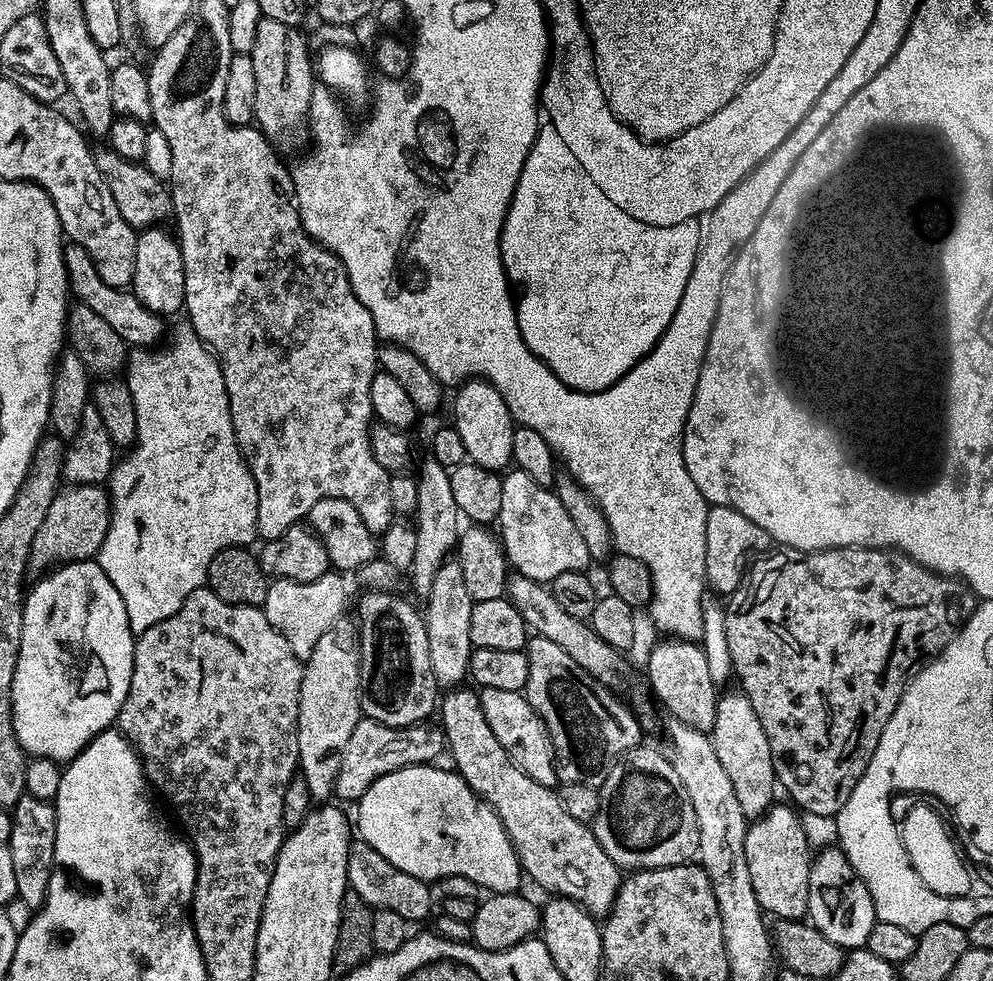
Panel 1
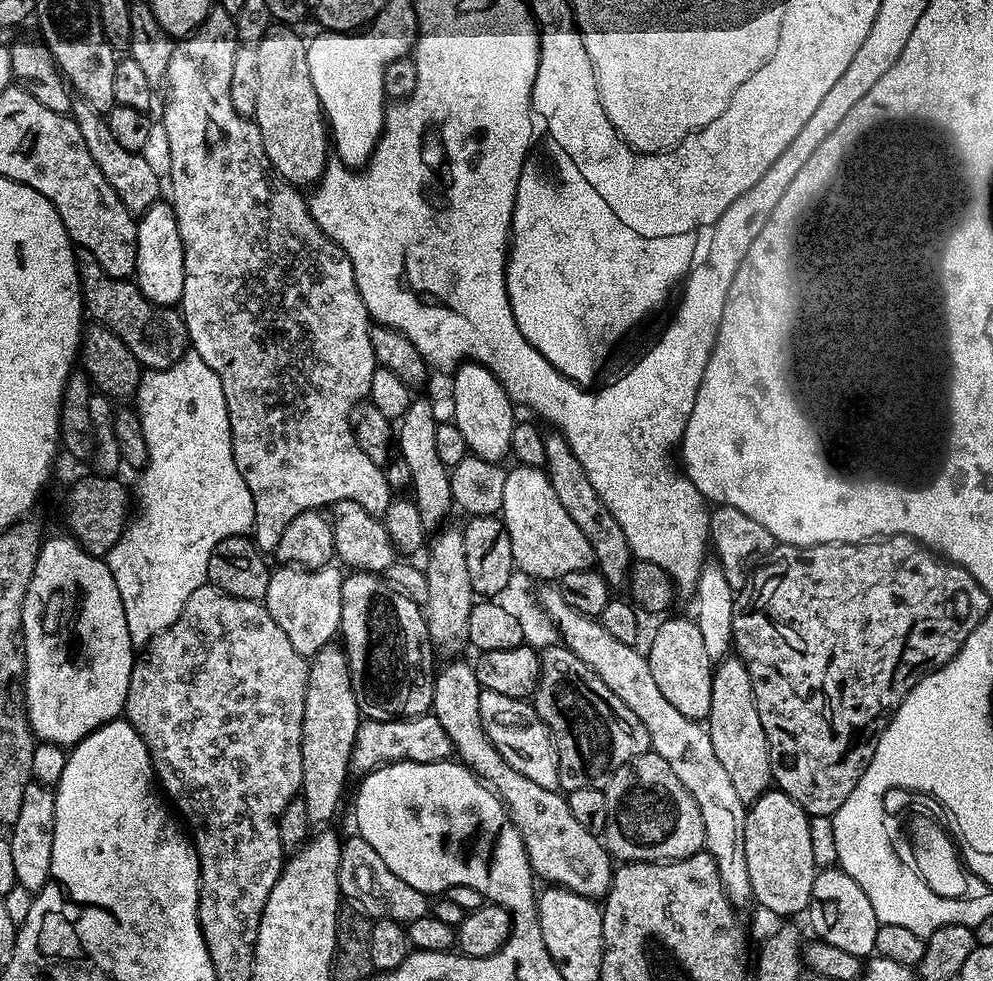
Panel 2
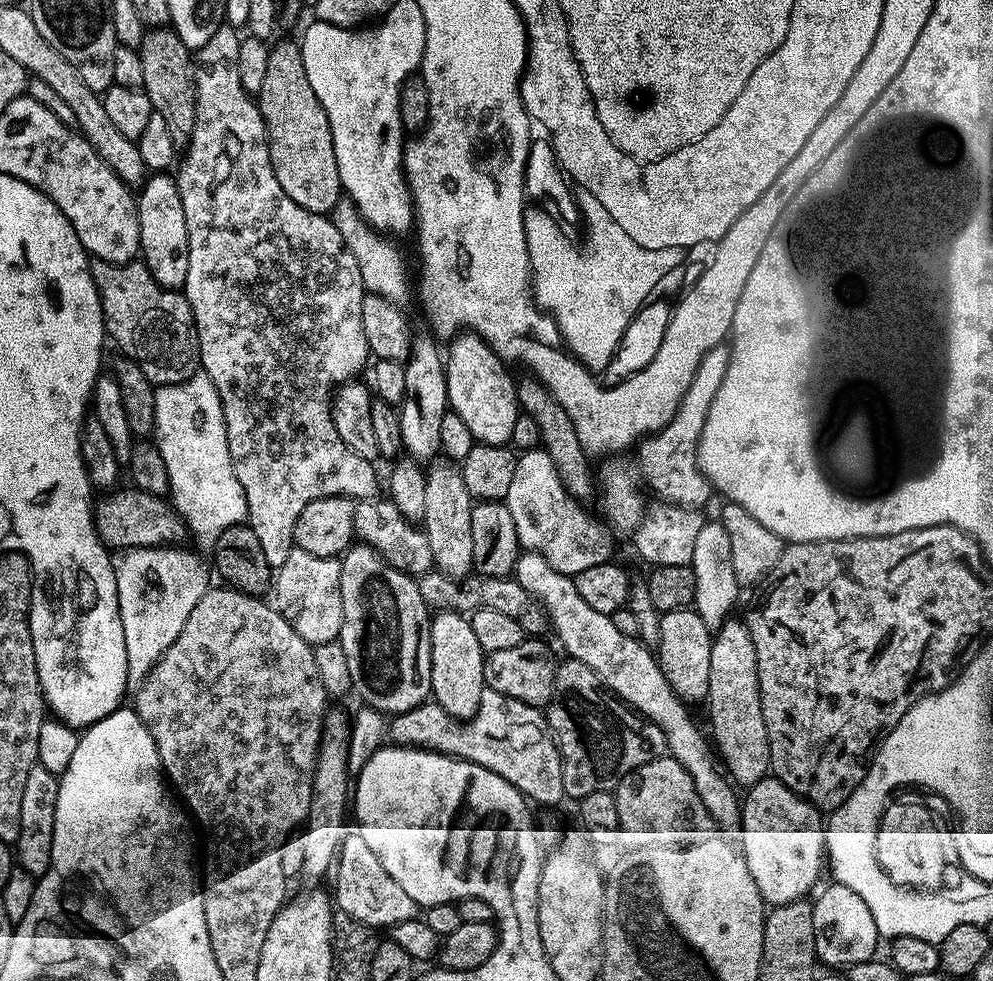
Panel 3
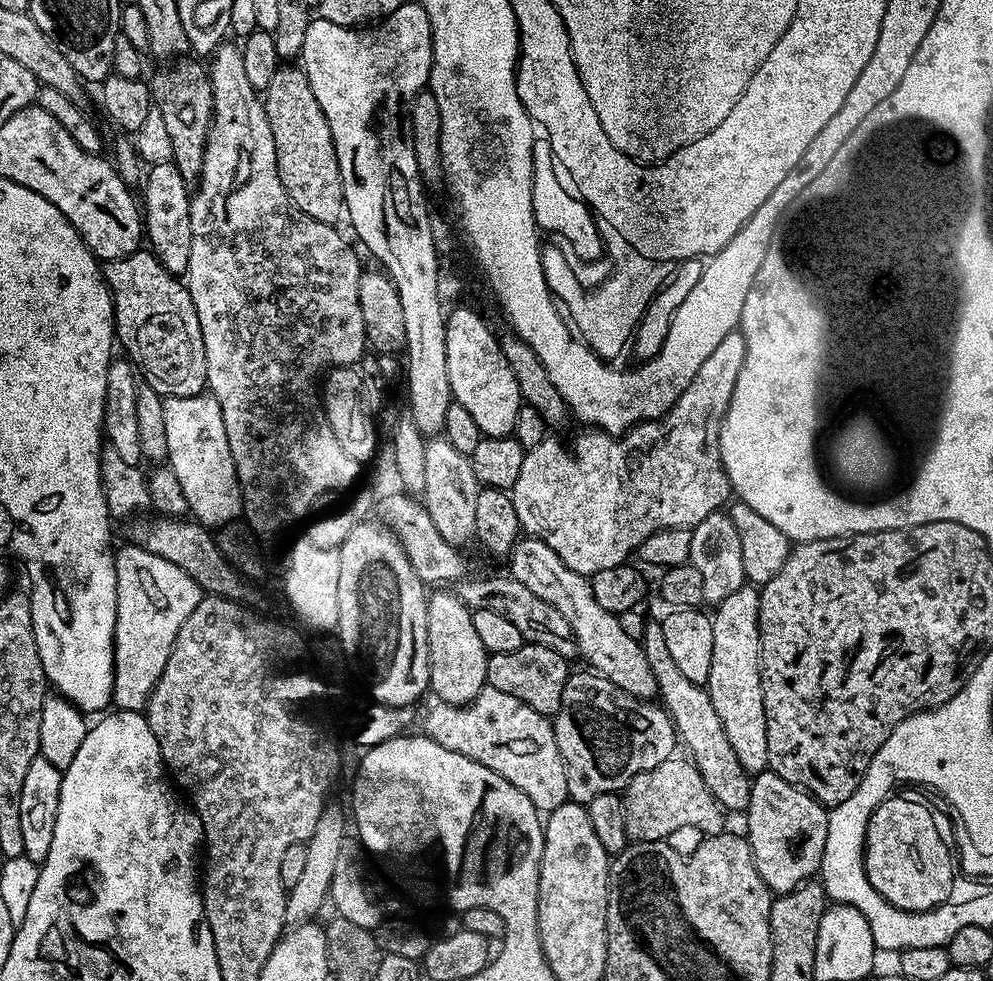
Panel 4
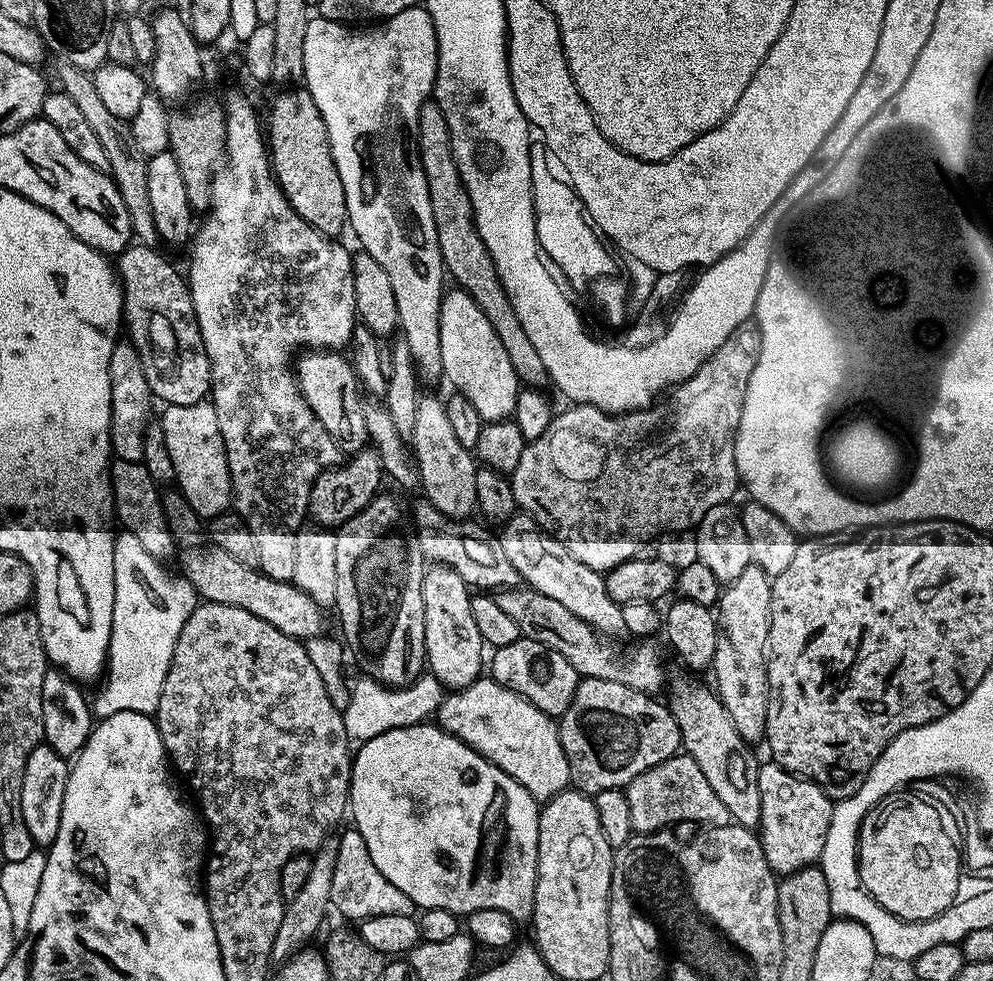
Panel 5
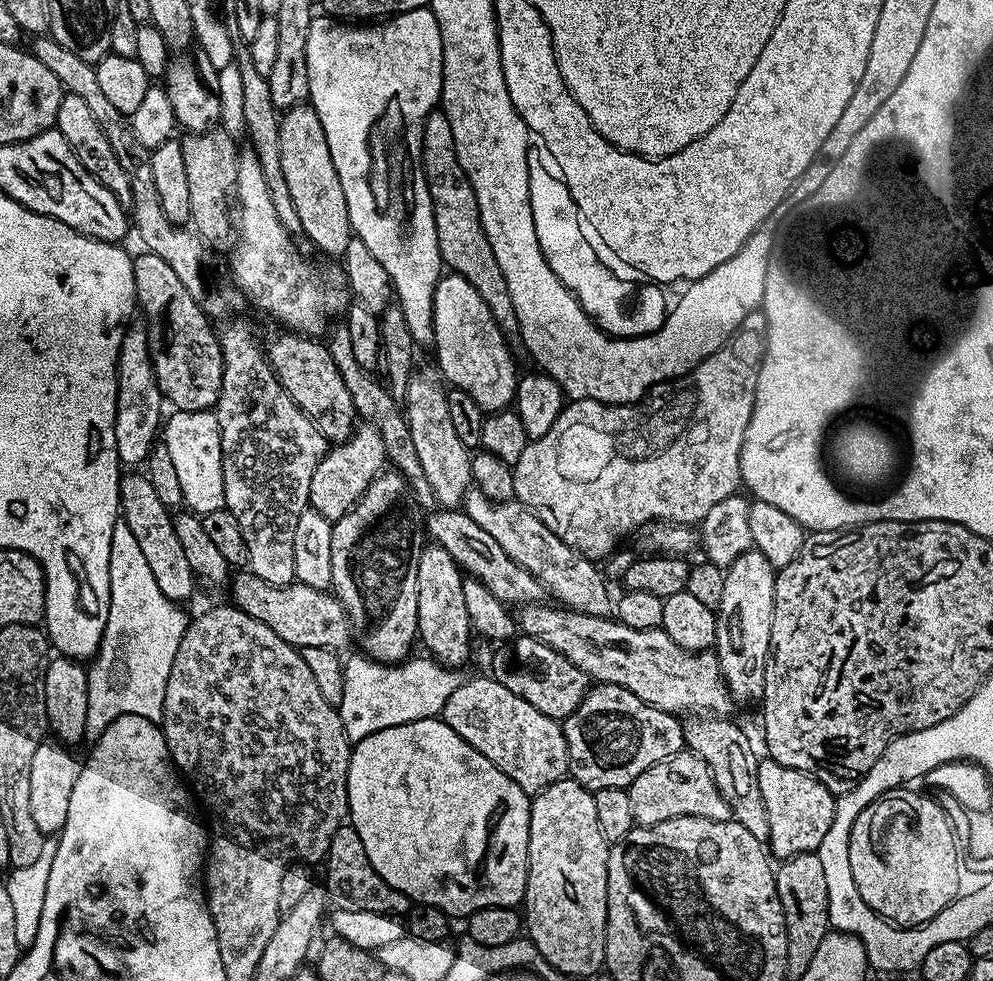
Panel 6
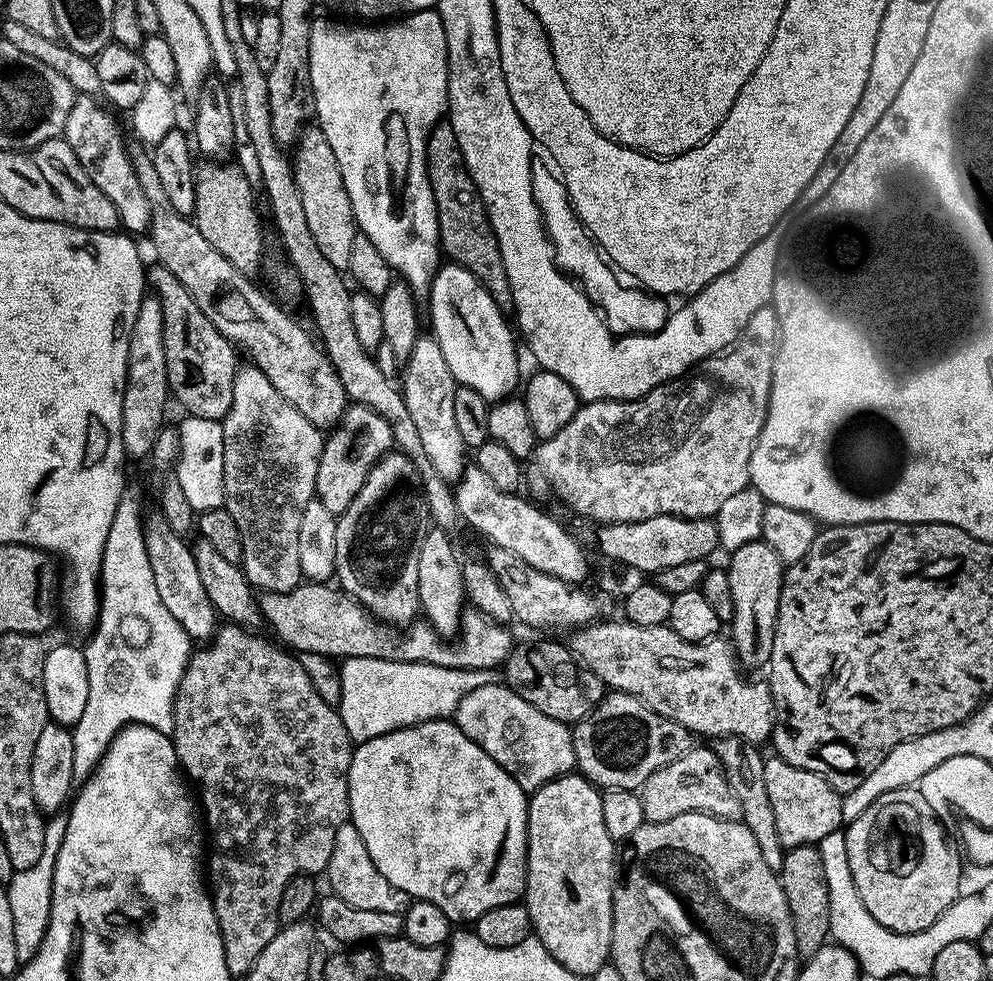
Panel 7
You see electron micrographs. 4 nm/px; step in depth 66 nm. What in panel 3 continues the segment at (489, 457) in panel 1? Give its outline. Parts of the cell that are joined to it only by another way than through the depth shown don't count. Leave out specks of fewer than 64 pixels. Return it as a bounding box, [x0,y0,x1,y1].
[446,334,522,445]

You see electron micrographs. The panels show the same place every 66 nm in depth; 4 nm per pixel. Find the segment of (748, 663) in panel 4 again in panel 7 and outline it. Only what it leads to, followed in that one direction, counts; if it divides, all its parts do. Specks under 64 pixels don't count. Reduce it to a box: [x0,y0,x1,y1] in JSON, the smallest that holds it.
[726,538,786,657]

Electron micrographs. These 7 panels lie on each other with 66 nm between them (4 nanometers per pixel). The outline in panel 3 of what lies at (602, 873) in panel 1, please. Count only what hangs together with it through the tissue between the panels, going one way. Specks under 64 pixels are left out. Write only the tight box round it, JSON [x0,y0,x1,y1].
[430,610,486,722]

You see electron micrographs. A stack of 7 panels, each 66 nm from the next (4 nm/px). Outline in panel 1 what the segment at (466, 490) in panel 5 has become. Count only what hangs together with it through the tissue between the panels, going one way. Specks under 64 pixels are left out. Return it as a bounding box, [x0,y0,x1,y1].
[423,558,473,690]

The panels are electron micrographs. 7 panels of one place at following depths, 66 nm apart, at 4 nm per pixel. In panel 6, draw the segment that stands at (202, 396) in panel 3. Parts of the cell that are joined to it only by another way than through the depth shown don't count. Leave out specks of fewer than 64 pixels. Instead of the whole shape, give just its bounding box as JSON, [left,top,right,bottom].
[162,410,225,514]

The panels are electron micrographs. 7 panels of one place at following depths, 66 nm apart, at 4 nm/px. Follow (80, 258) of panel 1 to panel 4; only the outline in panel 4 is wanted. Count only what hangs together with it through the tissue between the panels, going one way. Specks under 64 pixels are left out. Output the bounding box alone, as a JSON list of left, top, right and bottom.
[102,250,208,398]

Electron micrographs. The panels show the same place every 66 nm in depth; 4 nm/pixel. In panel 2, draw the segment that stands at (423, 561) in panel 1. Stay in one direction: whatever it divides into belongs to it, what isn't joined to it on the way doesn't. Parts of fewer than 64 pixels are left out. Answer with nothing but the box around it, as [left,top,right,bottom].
[398,399,453,530]

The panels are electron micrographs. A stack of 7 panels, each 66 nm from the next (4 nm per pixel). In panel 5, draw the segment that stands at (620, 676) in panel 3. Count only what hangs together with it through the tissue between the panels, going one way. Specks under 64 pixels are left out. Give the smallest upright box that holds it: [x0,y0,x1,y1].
[499,514,626,638]

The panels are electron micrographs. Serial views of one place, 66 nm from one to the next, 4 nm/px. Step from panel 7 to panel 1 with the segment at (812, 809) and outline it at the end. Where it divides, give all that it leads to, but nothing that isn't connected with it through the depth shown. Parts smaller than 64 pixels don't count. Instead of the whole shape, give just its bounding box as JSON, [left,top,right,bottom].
[746,803,814,920]

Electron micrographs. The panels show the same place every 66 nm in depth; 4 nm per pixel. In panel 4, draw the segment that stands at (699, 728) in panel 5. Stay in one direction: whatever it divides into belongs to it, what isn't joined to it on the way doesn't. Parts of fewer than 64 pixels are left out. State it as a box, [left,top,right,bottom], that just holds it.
[642,623,752,813]

